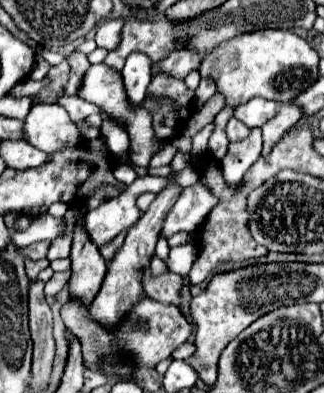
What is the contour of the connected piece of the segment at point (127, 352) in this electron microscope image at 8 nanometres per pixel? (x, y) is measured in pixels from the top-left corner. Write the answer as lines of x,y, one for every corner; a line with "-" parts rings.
72,297
68,299
62,309
60,309
62,321
68,327
68,331
72,331
80,345
82,345
82,357
84,357
84,365
90,371
98,371
102,373
102,359
106,355
112,357
112,365
134,365
134,367
156,367
160,361
168,359
170,353
182,345
190,333
192,333
192,325
184,319
184,315
176,309
170,307
166,303
154,301
150,297
140,297
140,301
132,307
132,311
114,327
104,327
102,323
90,319
90,305
84,305
80,299

